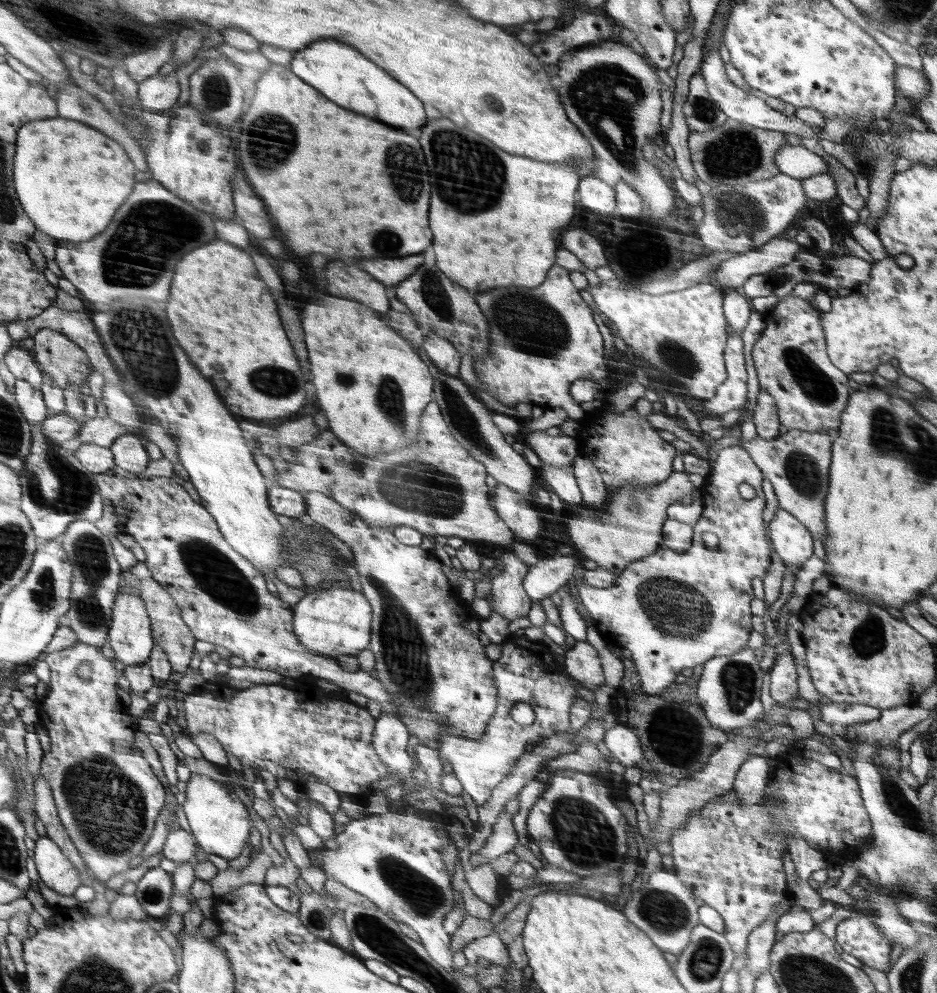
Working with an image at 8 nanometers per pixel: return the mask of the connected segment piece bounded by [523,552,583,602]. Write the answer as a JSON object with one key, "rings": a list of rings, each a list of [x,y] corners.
{"rings":[[[576,552],[570,555],[561,556],[542,556],[534,566],[529,567],[529,574],[523,580],[523,586],[528,596],[533,602],[538,602],[543,598],[549,597],[556,592],[561,586],[565,586],[572,578],[572,573],[583,560]]]}

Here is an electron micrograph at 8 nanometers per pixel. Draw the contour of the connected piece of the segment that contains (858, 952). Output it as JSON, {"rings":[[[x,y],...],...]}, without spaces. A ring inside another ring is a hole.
{"rings":[[[871,913],[850,916],[841,921],[836,927],[835,939],[845,953],[866,966],[884,972],[892,967],[892,944],[879,930]]]}

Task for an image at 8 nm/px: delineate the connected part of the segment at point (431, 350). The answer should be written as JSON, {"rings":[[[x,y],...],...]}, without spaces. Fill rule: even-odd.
{"rings":[[[427,332],[422,346],[439,371],[452,377],[459,376],[461,355],[449,341]]]}

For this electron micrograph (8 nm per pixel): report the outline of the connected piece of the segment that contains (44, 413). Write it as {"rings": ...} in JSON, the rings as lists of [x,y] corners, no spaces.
{"rings":[[[18,379],[16,382],[16,396],[26,419],[32,425],[44,423],[49,418],[48,404],[42,388],[30,385],[30,382]]]}

